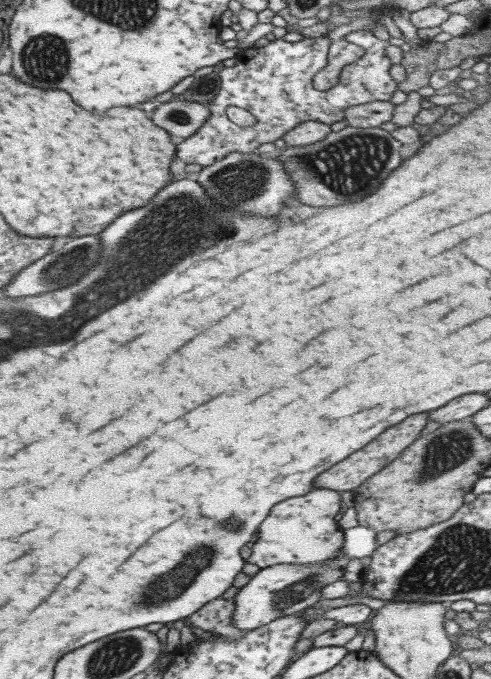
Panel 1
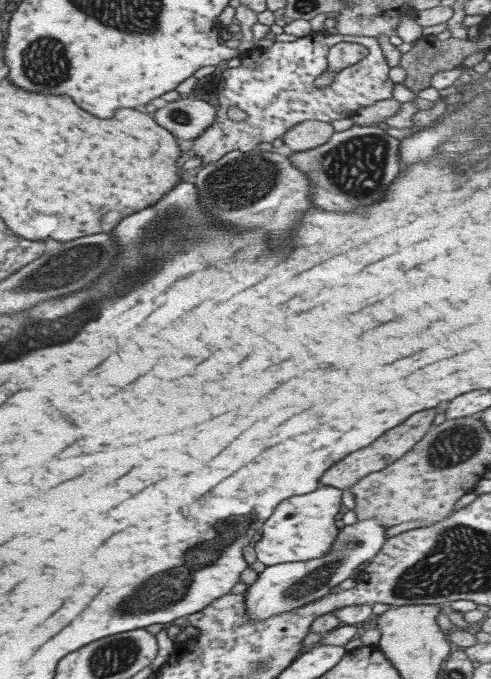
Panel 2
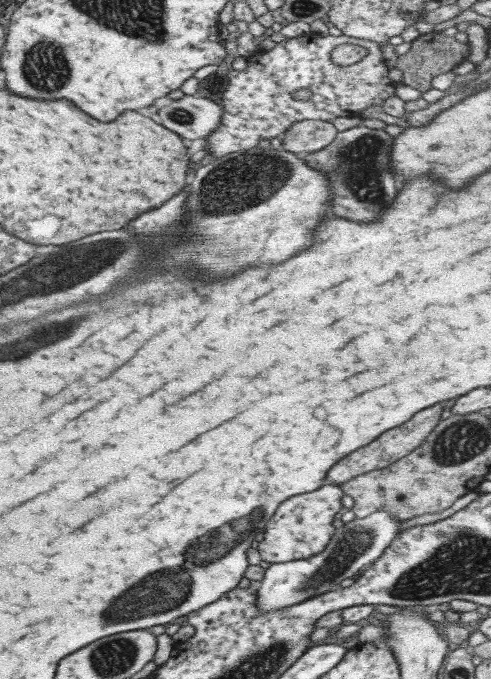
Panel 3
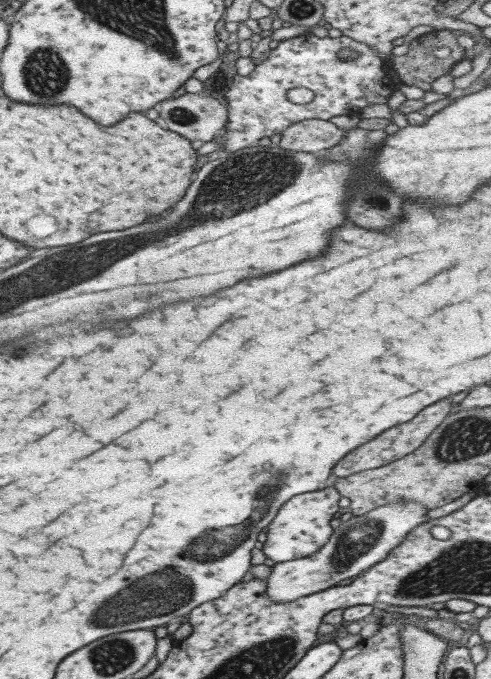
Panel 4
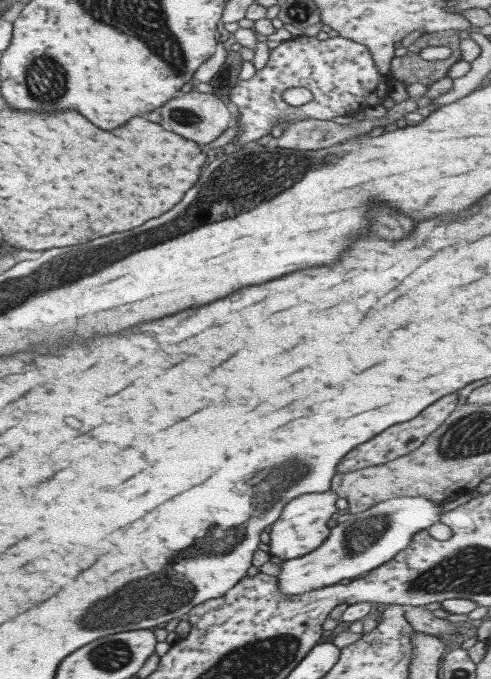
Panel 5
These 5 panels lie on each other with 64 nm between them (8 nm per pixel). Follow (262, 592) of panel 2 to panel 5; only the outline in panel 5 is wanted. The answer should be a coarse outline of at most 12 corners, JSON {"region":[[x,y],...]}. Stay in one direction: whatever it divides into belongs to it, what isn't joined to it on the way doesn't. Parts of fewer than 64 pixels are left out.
{"region":[[399,496],[348,514],[274,575],[283,595],[357,578],[405,550],[444,502]]}

